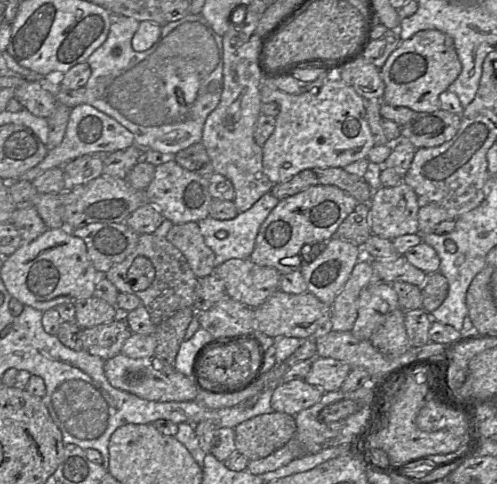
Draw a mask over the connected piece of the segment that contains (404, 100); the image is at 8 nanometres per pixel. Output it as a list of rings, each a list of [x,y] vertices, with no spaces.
[[[427,29],[403,40],[380,68],[385,84],[382,102],[392,106],[406,106],[416,112],[433,112],[440,109],[439,96],[459,76],[462,64],[453,38],[439,30]]]

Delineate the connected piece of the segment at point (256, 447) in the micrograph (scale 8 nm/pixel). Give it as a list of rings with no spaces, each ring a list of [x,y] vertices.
[[[274,411],[243,421],[233,429],[236,451],[253,461],[283,447],[295,435],[296,422],[294,416]]]

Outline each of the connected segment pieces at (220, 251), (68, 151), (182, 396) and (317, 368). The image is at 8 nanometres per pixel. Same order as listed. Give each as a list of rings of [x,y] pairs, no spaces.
[[[269,192],[263,195],[251,208],[239,213],[233,219],[217,220],[208,216],[197,222],[205,244],[214,252],[215,268],[229,259],[250,258],[261,225],[279,202],[280,200]]]
[[[82,103],[71,108],[66,132],[60,145],[50,149],[46,157],[37,166],[22,174],[15,181],[26,180],[32,182],[45,171],[55,167],[64,167],[68,162],[81,156],[108,155],[126,149],[134,143],[133,133],[117,120],[89,104]]]
[[[119,353],[105,360],[104,372],[114,388],[149,401],[191,402],[195,400],[198,392],[190,377],[181,374],[173,366],[161,362],[155,356],[133,359]]]
[[[316,357],[312,361],[311,369],[305,381],[318,386],[324,393],[337,391],[340,390],[351,370],[351,366],[345,362],[334,358]]]

